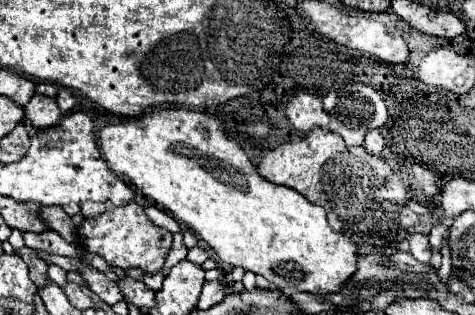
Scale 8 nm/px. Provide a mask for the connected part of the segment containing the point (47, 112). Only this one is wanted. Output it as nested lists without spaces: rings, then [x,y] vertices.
[[[35,94],[31,98],[31,102],[25,106],[25,118],[33,128],[43,130],[43,128],[49,128],[59,122],[61,110],[59,110],[55,98]]]

